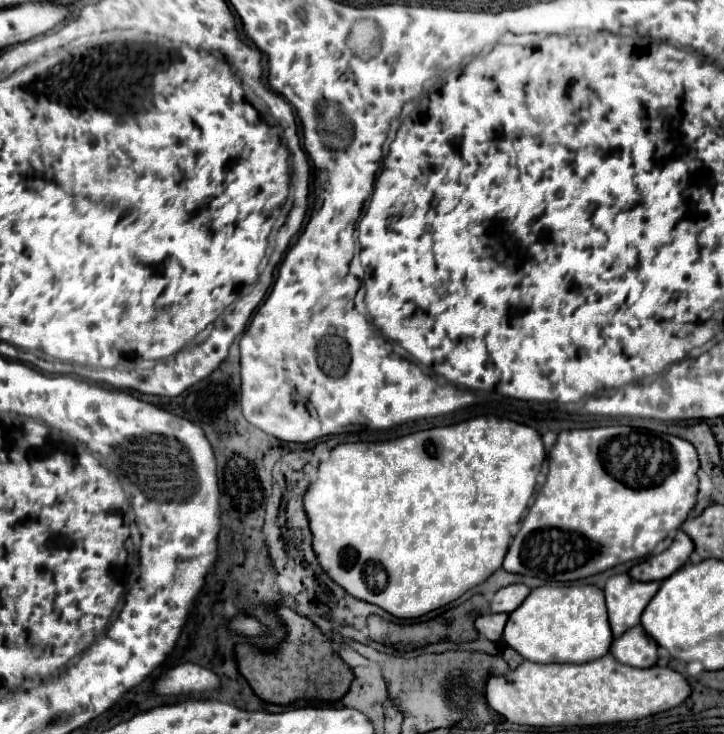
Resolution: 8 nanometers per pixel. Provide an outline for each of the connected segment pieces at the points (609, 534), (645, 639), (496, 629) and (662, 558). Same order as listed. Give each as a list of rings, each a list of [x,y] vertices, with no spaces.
[[[602,426],[602,428],[560,432],[554,448],[548,454],[546,482],[540,488],[534,504],[528,508],[528,514],[526,514],[518,534],[514,536],[514,540],[508,548],[508,554],[504,558],[504,570],[514,572],[514,574],[538,576],[546,582],[574,582],[574,580],[600,574],[608,568],[614,568],[618,564],[624,564],[624,562],[630,562],[630,560],[636,560],[636,558],[642,558],[642,556],[650,554],[660,540],[664,540],[670,532],[680,528],[680,524],[686,520],[688,512],[694,508],[696,494],[698,494],[698,468],[700,468],[700,462],[698,462],[696,448],[688,440],[682,440],[682,438],[676,438],[676,436],[670,436],[670,434],[638,430],[638,428],[630,428],[630,426]]]
[[[638,626],[616,638],[610,648],[610,654],[622,664],[636,668],[652,668],[658,660],[658,644],[652,636],[646,634],[642,626]]]
[[[484,614],[476,620],[476,628],[482,636],[486,636],[490,642],[498,642],[502,638],[504,626],[508,616],[506,614]]]
[[[678,530],[670,548],[666,548],[664,552],[660,552],[656,556],[650,556],[648,560],[644,560],[640,564],[636,564],[628,574],[638,582],[666,580],[668,576],[672,576],[678,568],[682,568],[688,562],[692,550],[694,550],[692,540],[682,530]]]

